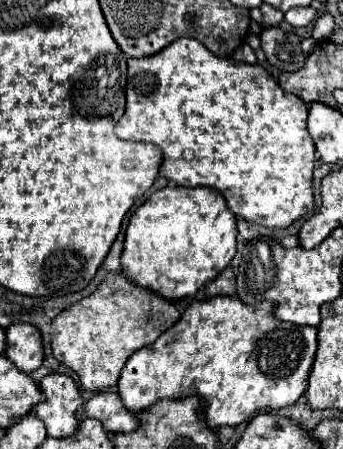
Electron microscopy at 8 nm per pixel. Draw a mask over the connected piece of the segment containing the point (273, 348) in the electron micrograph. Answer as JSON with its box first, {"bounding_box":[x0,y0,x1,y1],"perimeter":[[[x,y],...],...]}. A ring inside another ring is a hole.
{"bounding_box":[118,299,316,429],"perimeter":[[[206,299],[194,301],[182,313],[178,323],[164,331],[156,343],[132,354],[118,381],[118,393],[124,407],[132,413],[144,411],[158,399],[200,397],[208,403],[206,421],[210,429],[240,425],[260,409],[280,409],[294,405],[306,389],[306,379],[316,353],[316,329],[284,323],[270,315],[270,303],[242,305],[240,299]]]}

